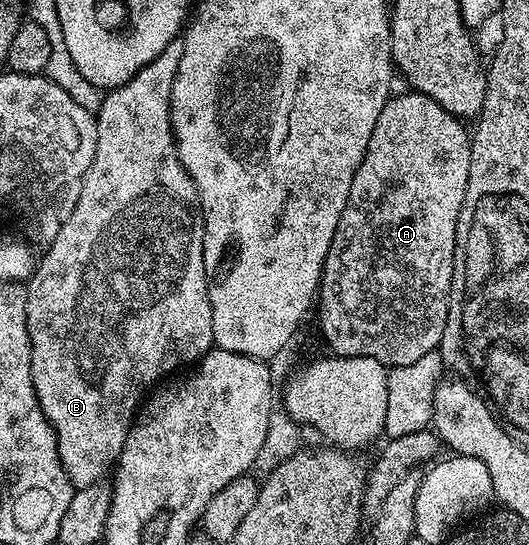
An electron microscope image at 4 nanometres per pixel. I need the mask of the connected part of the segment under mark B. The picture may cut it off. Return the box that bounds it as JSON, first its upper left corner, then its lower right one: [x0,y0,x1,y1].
[25,40,213,490]

